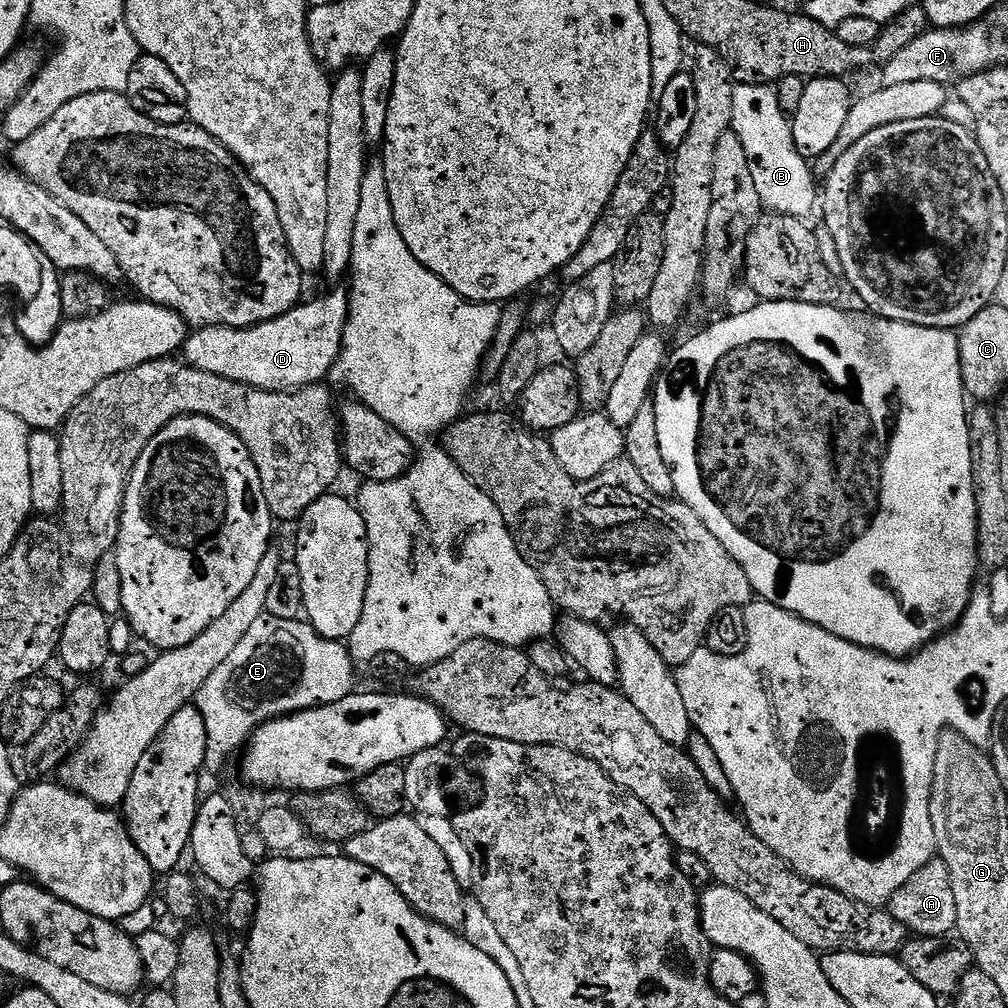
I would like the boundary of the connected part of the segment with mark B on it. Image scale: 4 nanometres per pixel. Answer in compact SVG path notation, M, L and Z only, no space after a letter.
M736 84L731 131L736 132L738 138L742 138L742 146L746 146L754 186L758 186L760 203L769 213L808 218L815 208L817 211L818 184L816 188L813 165L798 152L789 113L778 106L778 94L773 85Z

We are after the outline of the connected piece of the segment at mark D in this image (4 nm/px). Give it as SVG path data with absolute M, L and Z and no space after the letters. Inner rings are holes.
M342 290L342 292L340 292L340 293L336 293L336 292L328 292L328 293L326 293L326 294L325 294L325 296L324 296L324 297L322 297L322 298L321 298L321 300L320 300L320 304L319 304L319 302L318 302L318 301L316 301L316 300L312 300L312 301L310 301L310 302L309 302L309 304L307 304L307 302L301 302L301 303L299 303L299 304L297 304L297 305L296 305L296 307L295 307L295 308L291 308L291 310L289 310L289 312L287 312L287 313L286 313L286 314L282 314L282 315L281 315L281 316L279 316L279 317L278 317L278 318L274 318L274 319L273 319L273 320L267 320L267 321L266 321L266 322L265 322L265 323L264 323L264 324L256 324L256 325L255 325L255 326L254 326L254 327L252 327L252 328L202 328L202 329L199 329L199 330L196 330L196 331L193 331L193 332L192 332L192 333L191 333L191 335L189 335L189 338L188 338L188 341L187 341L187 342L186 342L186 343L184 343L184 347L183 347L183 349L182 349L182 356L183 356L183 359L184 359L184 360L185 360L185 361L187 361L187 363L189 363L189 364L191 364L191 365L192 365L192 367L194 367L194 368L197 368L197 369L198 369L198 370L202 370L202 371L203 371L203 372L205 372L205 373L206 373L206 374L218 374L218 378L230 378L230 382L242 382L242 383L243 383L243 384L245 384L245 385L246 385L246 386L254 386L254 387L255 387L255 388L257 388L257 389L258 389L258 390L266 390L266 391L267 391L267 392L295 392L295 391L296 391L296 389L297 389L297 388L309 388L309 386L310 386L310 385L312 385L312 384L319 384L319 383L321 383L321 381L323 381L323 380L324 380L324 379L325 379L325 377L324 377L324 375L326 375L326 374L327 374L327 372L328 372L328 371L330 371L330 370L331 370L331 368L332 368L332 367L333 367L333 368L334 368L334 369L335 369L335 368L336 368L336 367L337 367L337 364L338 364L338 361L339 361L339 358L340 358L340 353L341 353L341 351L342 351L342 349L343 349L343 346L344 346L344 331L345 331L345 330L346 330L346 326L347 326L347 325L348 325L348 292L347 292L347 291L344 291L344 290ZM320 304L321 304L321 306L322 306L322 307L324 307L324 308L328 308L328 307L330 307L330 306L331 306L331 304L336 304L336 308L332 308L332 309L330 309L330 310L329 310L329 312L328 312L328 316L327 316L327 314L326 314L326 313L324 313L324 312L320 312Z

